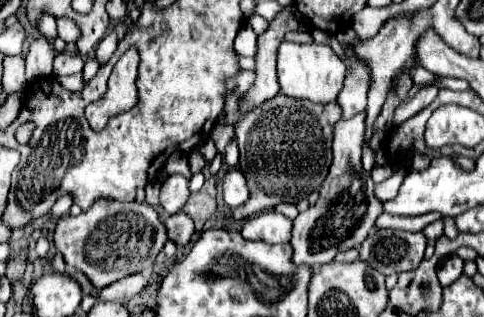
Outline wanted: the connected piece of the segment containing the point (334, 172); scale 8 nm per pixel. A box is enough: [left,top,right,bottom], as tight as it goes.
[291,113,383,269]

